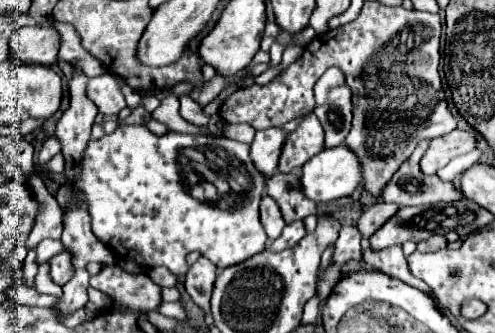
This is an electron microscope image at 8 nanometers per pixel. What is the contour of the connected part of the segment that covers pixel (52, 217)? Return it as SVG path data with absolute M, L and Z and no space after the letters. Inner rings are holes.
M30 177L28 179L28 185L32 189L32 193L36 195L36 199L42 203L42 209L38 213L38 219L36 219L36 225L34 229L30 231L24 247L30 251L30 249L36 249L38 243L42 239L60 239L62 235L62 215L60 215L60 207L54 199L54 195L46 189L42 177Z

